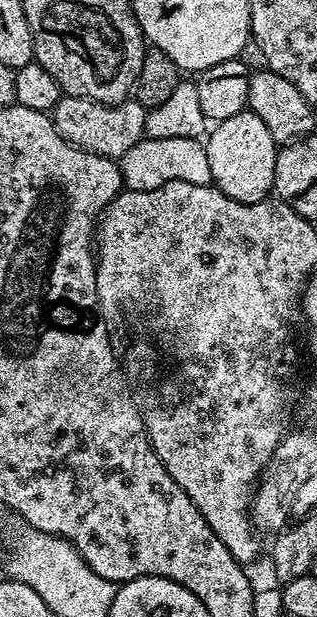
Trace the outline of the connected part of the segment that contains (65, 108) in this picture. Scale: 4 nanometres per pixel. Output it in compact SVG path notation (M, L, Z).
M67 94L54 106L52 117L54 127L58 129L60 136L64 136L64 140L68 140L73 146L79 146L105 158L120 160L144 138L147 111L147 107L137 100L105 106L96 100Z

